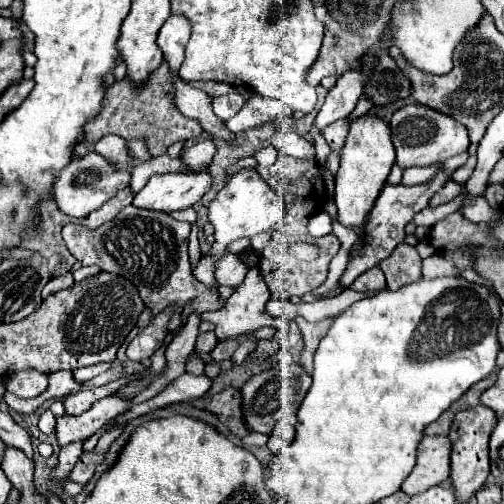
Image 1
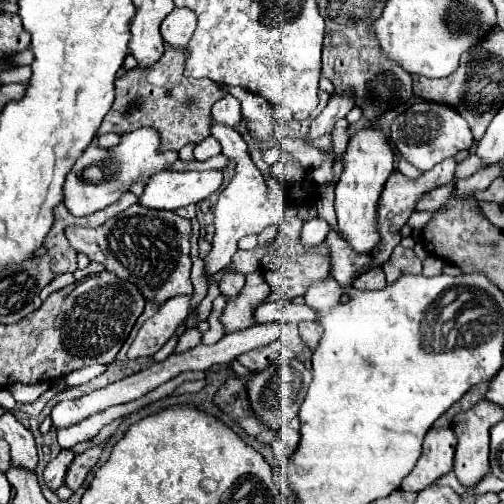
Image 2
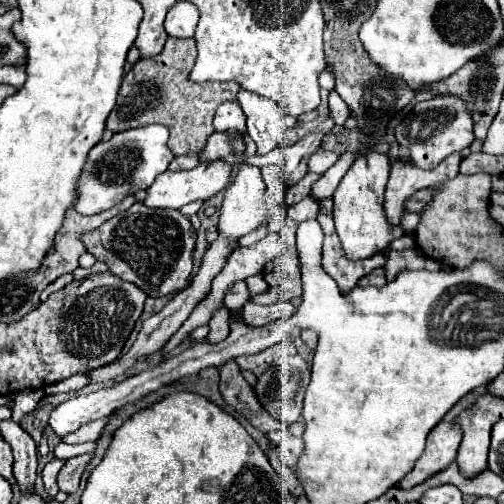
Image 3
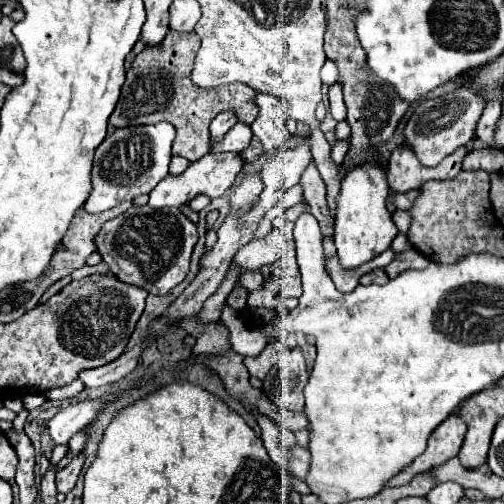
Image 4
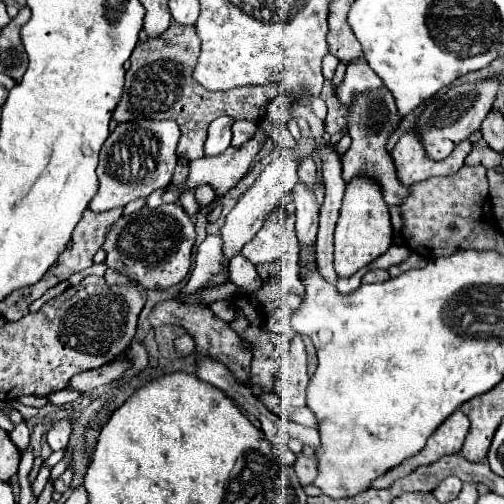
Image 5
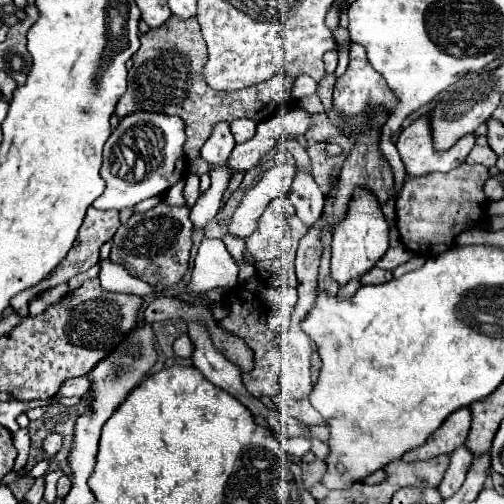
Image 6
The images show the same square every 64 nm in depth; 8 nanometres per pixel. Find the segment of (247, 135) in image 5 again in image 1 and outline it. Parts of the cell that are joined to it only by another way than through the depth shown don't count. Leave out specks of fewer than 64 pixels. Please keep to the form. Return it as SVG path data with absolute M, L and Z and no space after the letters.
M200 140L194 146L184 148L180 152L180 160L188 172L204 172L212 162L214 152L216 152L216 146L212 140Z

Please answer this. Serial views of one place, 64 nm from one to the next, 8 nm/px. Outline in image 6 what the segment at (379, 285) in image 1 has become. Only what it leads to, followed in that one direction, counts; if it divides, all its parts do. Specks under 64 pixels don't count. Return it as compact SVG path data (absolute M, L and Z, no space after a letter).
M372 268L360 278L362 284L384 284L388 280L392 280L392 272L390 270L380 270L380 268Z

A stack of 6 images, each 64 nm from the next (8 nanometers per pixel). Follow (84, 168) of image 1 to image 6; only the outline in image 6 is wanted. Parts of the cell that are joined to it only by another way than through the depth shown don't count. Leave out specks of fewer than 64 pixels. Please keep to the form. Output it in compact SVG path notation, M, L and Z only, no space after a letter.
M136 112L120 120L104 144L100 172L104 176L106 188L102 196L92 202L92 206L96 210L124 210L146 198L162 196L176 184L178 178L186 174L186 156L182 148L184 140L184 122L178 116Z

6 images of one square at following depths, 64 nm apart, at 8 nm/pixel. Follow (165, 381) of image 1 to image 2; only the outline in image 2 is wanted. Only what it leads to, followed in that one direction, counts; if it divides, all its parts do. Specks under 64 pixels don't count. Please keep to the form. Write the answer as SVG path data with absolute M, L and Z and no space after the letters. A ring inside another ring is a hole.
M210 118L210 136L214 136L220 144L222 144L222 152L236 160L236 174L234 178L230 180L230 184L220 192L218 196L218 202L216 206L212 208L212 214L214 214L214 226L216 226L216 236L214 236L214 242L212 242L212 250L210 254L204 258L204 278L208 282L208 294L206 298L202 300L202 304L196 308L196 318L198 322L202 320L208 320L210 316L210 310L212 310L212 300L220 294L220 288L214 284L212 276L216 272L220 272L224 266L228 266L228 262L232 262L232 256L234 252L238 250L236 248L236 242L242 238L242 236L248 236L248 234L260 234L266 226L270 224L276 224L280 218L282 218L282 208L274 206L272 200L270 200L270 192L268 192L268 186L266 186L266 180L262 176L262 172L254 166L254 162L250 160L248 156L248 146L244 142L244 138L230 126L224 126L224 124L216 124L212 118ZM196 322L196 326L192 326L184 334L180 334L180 340L178 340L178 344L176 344L172 354L182 354L182 352L192 350L194 346L200 344L200 338L202 338L202 332L198 330L198 322Z

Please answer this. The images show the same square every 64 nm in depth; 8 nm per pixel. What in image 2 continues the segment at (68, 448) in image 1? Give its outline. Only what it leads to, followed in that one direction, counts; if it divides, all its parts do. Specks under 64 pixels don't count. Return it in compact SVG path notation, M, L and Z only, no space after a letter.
M62 450L44 470L44 482L52 488L52 490L58 490L62 484L64 484L64 476L66 476L66 470L68 466L72 464L74 460L74 452L72 450Z

